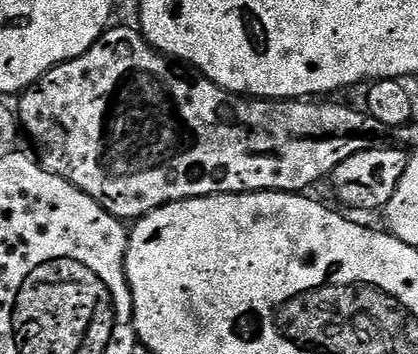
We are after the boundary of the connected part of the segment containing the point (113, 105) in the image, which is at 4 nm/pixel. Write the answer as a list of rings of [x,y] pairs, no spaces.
[[[116,24],[101,34],[77,59],[69,59],[57,67],[53,67],[41,79],[37,79],[18,94],[19,109],[17,105],[17,121],[27,132],[27,137],[39,148],[37,160],[43,168],[51,173],[58,173],[74,183],[85,195],[89,195],[124,223],[134,222],[136,219],[151,213],[154,209],[168,205],[171,201],[187,201],[191,197],[211,197],[215,193],[297,193],[302,194],[310,185],[319,180],[330,178],[331,174],[349,155],[357,155],[366,149],[378,149],[389,137],[389,130],[377,123],[362,108],[350,109],[347,105],[334,105],[334,100],[323,99],[252,99],[246,95],[230,93],[220,85],[215,85],[206,77],[182,64],[176,63],[166,53],[160,53],[147,41],[138,28],[130,29],[127,25]]]

